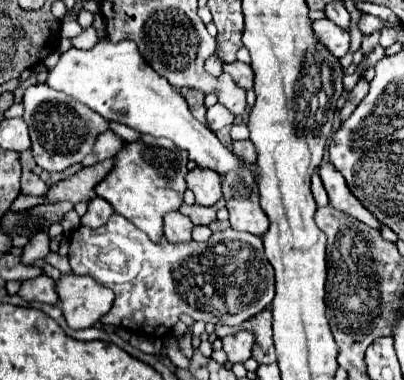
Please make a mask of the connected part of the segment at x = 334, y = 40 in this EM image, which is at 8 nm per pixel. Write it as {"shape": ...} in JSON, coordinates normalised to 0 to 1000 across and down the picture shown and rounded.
{"shape":[[[787,50],[772,55],[772,82],[787,113],[797,113],[827,150],[847,150],[861,139],[866,124],[866,92],[847,82],[837,66],[827,66],[817,50]]]}

